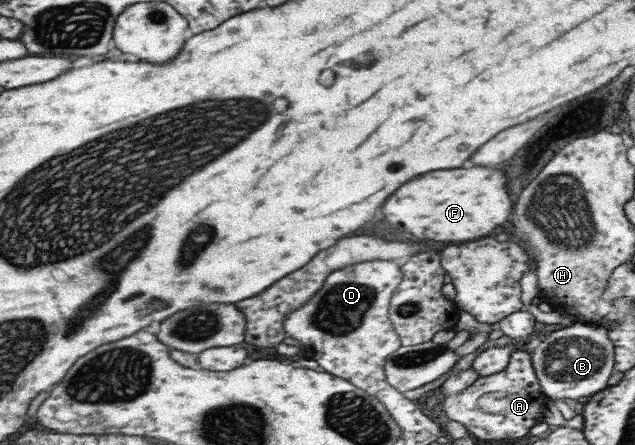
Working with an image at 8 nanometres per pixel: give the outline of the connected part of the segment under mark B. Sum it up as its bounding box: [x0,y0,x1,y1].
[530,321,614,402]

